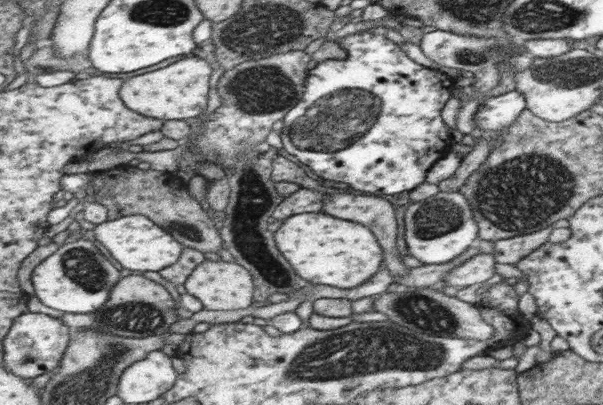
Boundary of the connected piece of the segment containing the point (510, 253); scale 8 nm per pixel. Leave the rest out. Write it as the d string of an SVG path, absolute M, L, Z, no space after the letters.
M548 225L538 232L494 241L494 252L491 256L496 263L514 265L541 245L545 245L551 231L552 227Z

